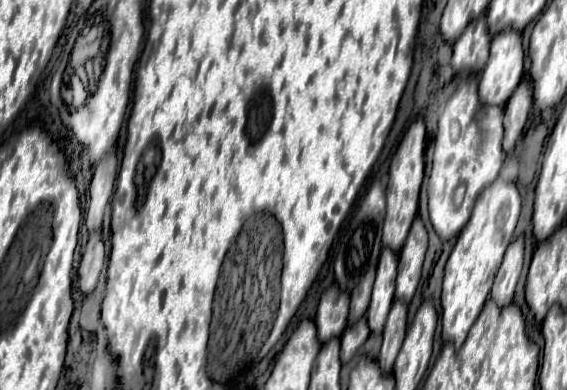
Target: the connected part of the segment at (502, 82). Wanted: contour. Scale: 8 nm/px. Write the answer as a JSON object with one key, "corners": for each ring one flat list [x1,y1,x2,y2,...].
{"corners":[[502,31,492,39,490,59,480,75,482,103,504,107,524,79,524,49,518,31]]}

